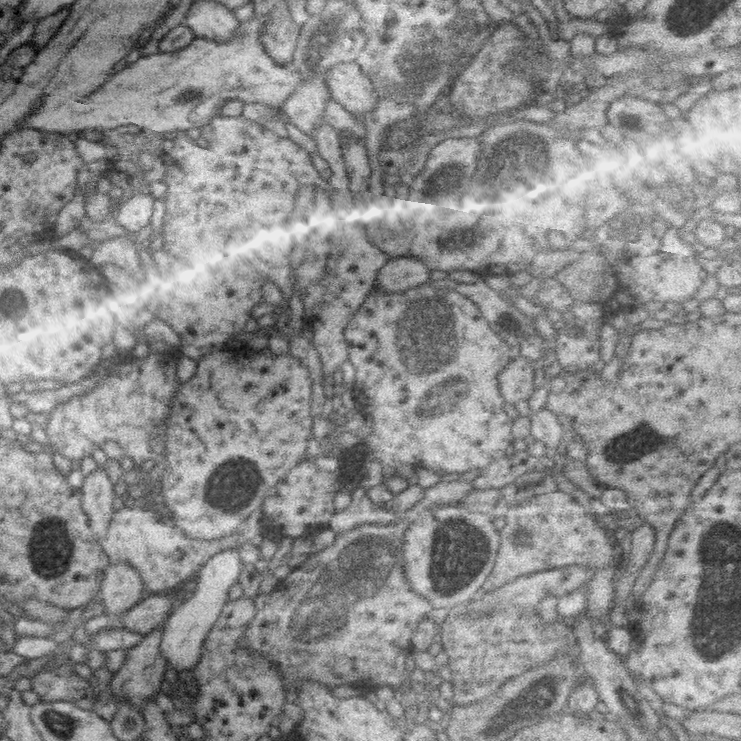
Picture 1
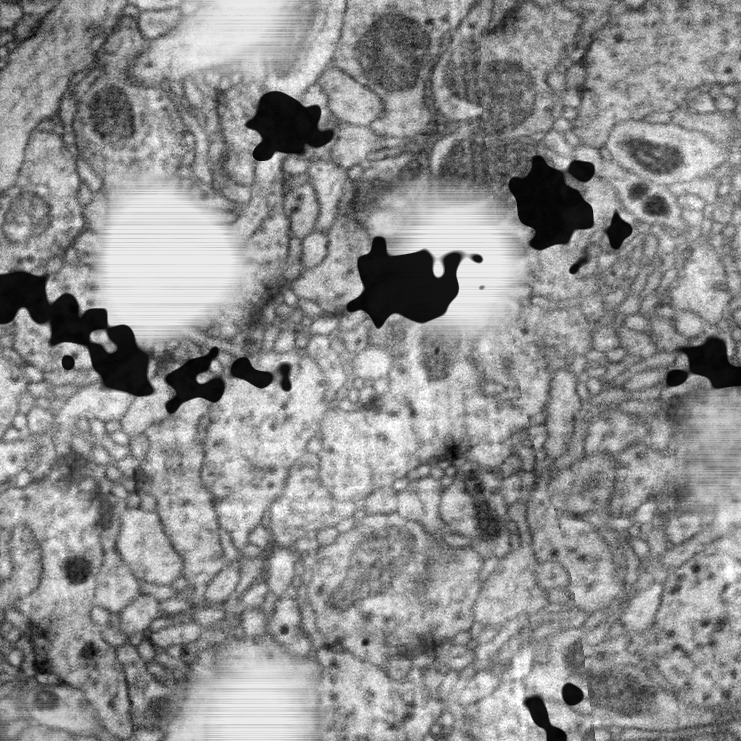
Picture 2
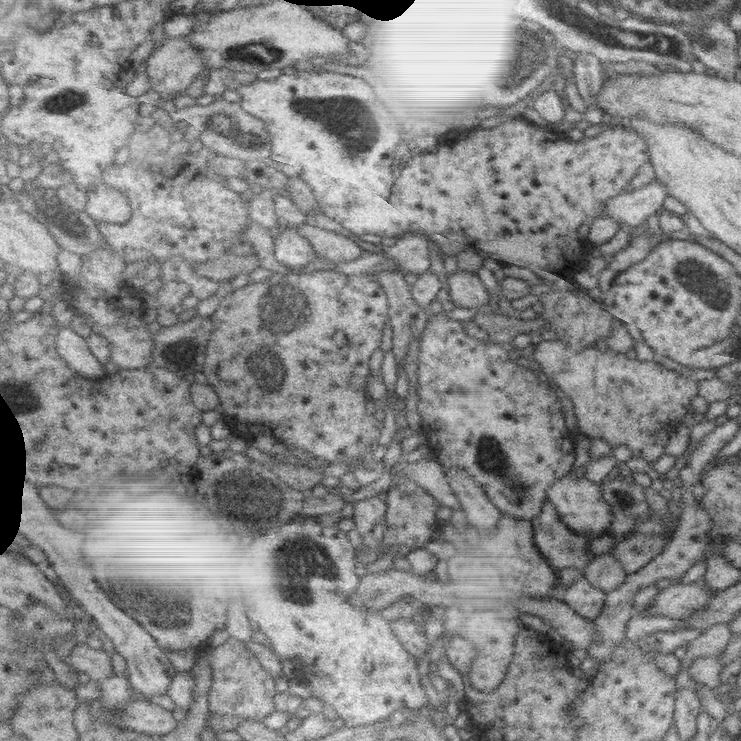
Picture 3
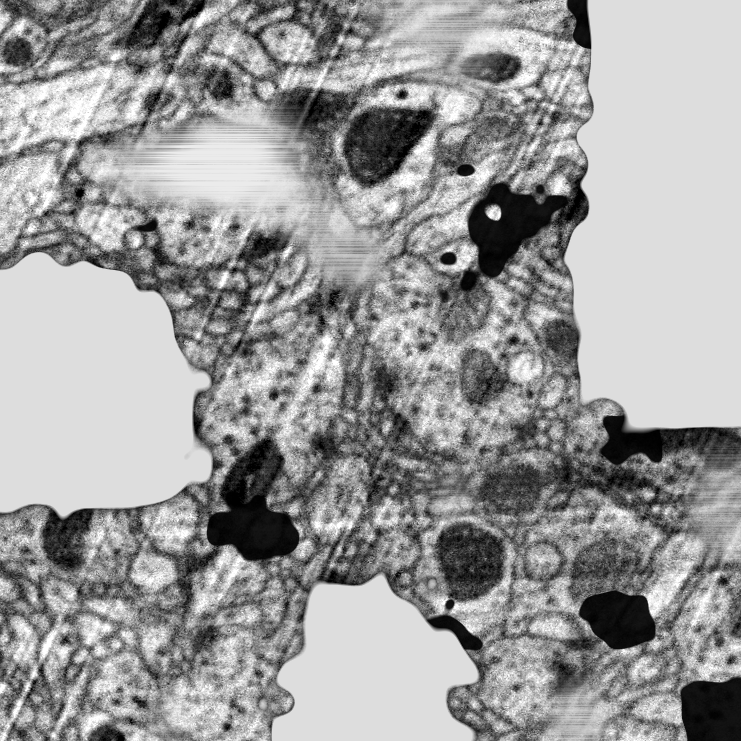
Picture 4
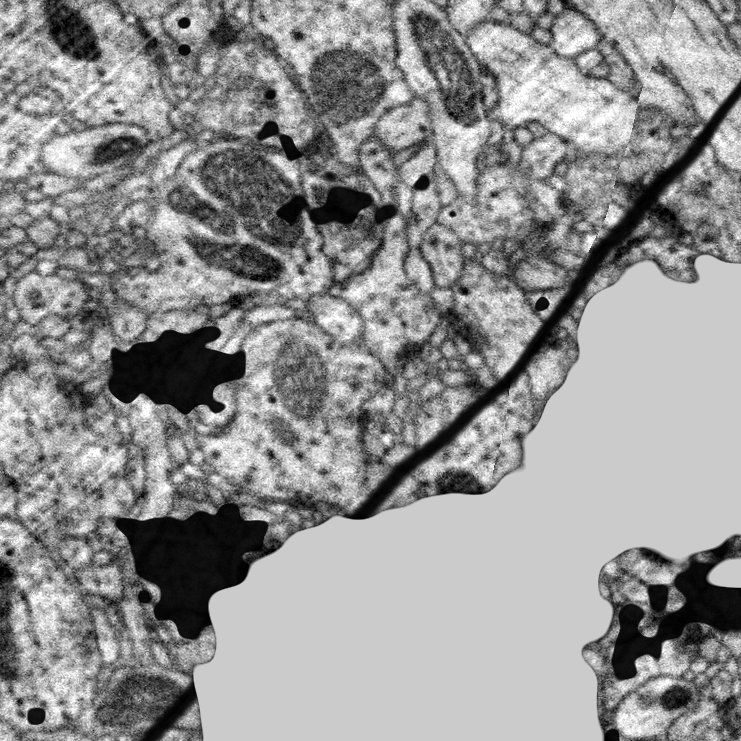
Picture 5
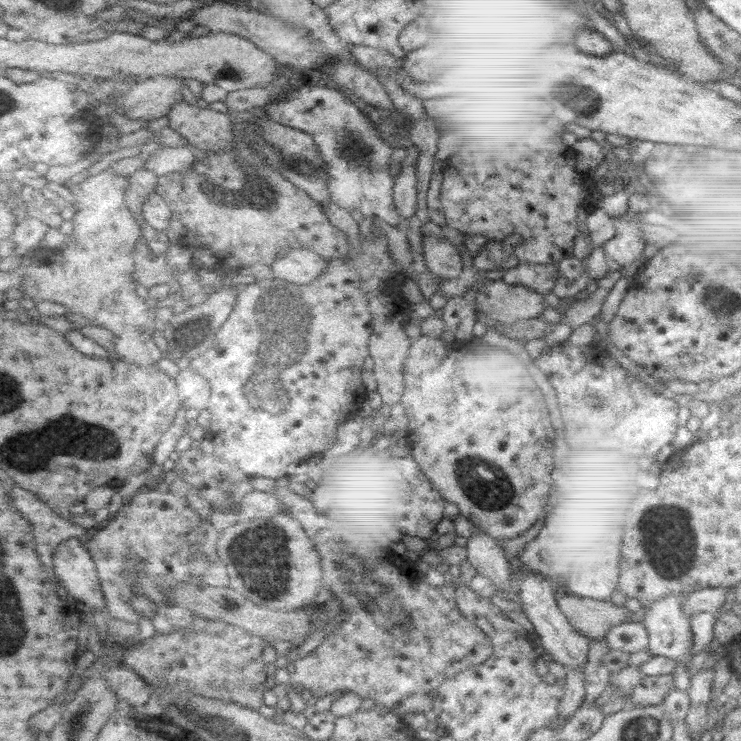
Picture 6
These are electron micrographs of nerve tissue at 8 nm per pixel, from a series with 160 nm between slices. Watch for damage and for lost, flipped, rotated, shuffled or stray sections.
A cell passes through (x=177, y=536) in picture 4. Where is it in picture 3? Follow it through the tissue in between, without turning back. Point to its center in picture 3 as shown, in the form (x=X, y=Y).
(x=581, y=506)

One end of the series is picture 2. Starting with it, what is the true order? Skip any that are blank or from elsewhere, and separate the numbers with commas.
2, 5, 1, 6, 4, 3

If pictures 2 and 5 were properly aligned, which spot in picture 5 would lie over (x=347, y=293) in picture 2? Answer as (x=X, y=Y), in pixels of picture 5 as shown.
(x=395, y=333)

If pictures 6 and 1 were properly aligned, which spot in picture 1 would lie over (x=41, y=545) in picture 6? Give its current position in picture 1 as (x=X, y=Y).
(x=675, y=543)

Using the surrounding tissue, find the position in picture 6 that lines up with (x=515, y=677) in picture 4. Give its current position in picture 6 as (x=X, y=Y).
(x=225, y=677)

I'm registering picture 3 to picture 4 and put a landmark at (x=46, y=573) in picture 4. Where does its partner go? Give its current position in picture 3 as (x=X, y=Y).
(x=710, y=580)

